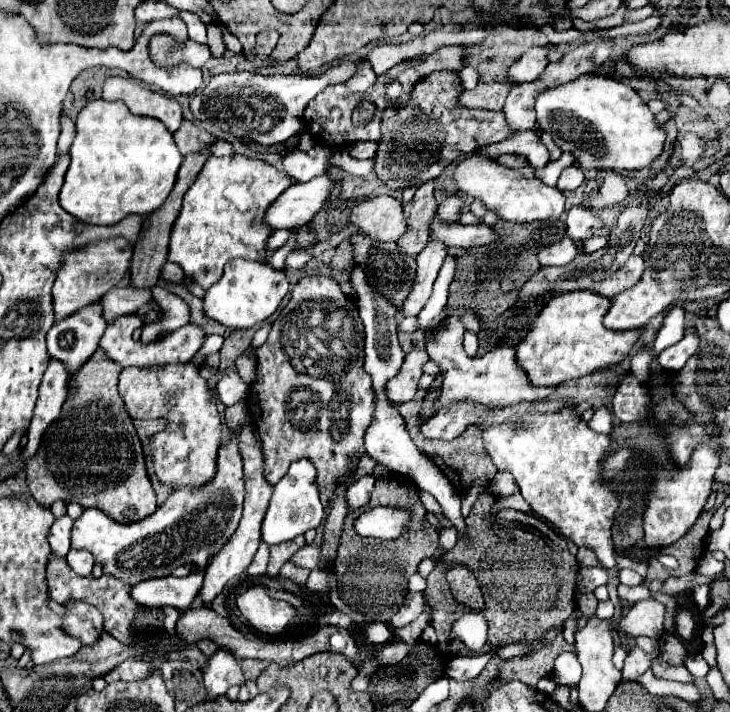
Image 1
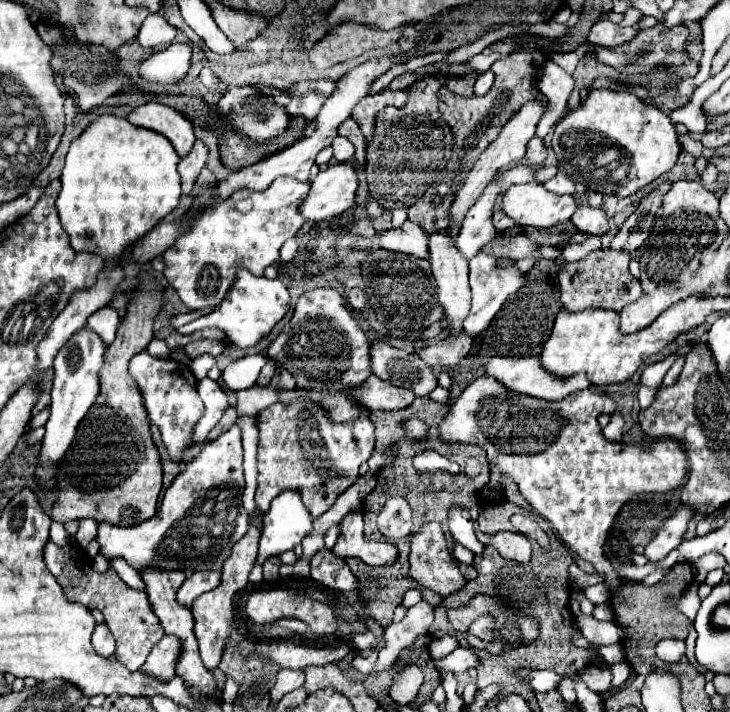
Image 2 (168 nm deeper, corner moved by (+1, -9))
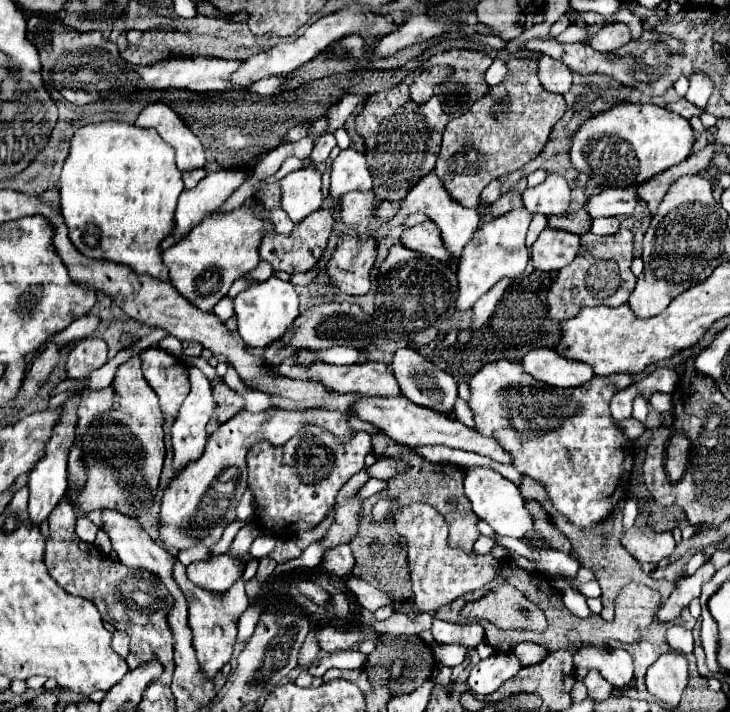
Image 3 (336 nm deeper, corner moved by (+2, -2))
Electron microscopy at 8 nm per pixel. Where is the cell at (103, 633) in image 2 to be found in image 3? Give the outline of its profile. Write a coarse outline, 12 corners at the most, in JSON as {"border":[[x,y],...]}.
{"border":[[113,631],[111,647],[125,657],[129,651],[129,637]]}

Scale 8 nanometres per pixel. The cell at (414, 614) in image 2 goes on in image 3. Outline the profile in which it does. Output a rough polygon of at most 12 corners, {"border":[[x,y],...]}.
{"border":[[425,503],[393,515],[419,613],[435,613],[499,575],[501,559],[447,543]]}

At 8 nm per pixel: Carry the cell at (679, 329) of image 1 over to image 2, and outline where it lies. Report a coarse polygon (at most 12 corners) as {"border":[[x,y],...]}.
{"border":[[676,356],[646,366],[640,384],[658,390]]}

